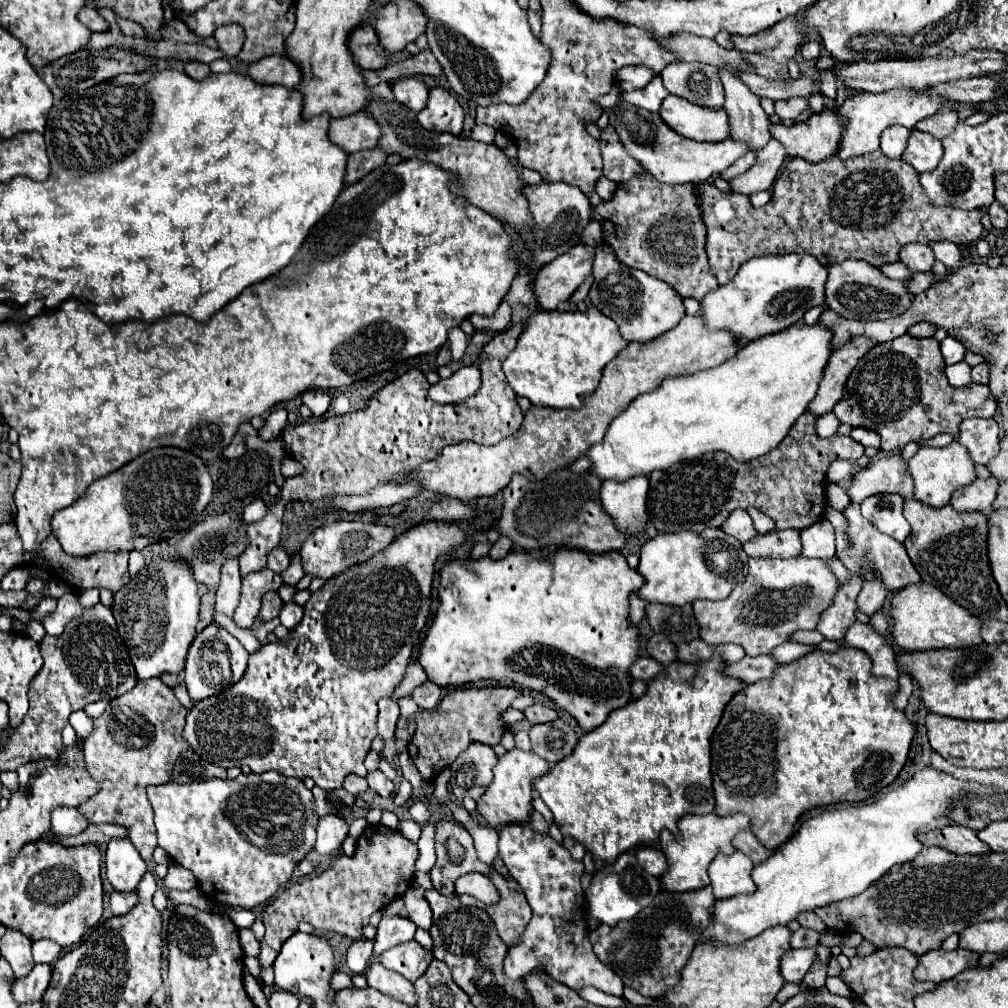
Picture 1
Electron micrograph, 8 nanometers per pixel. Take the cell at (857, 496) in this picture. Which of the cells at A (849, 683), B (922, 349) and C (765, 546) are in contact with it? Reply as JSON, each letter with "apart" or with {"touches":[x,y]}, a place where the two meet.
{"A":"apart","B":{"touches":[890,452]},"C":"apart"}

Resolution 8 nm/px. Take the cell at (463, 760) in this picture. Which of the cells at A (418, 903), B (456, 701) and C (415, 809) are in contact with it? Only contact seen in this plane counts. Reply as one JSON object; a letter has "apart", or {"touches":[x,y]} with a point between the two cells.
{"A":"apart","B":{"touches":[467,747]},"C":"apart"}

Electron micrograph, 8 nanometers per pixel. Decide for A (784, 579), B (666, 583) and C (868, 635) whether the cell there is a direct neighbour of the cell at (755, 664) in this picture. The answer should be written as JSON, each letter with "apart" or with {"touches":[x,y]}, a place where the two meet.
{"A":{"touches":[758,654]},"B":"apart","C":"apart"}

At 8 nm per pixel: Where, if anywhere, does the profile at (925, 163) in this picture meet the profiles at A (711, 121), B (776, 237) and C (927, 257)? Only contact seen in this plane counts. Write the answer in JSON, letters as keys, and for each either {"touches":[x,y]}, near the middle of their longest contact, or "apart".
{"A":"apart","B":{"touches":[910,165]},"C":"apart"}

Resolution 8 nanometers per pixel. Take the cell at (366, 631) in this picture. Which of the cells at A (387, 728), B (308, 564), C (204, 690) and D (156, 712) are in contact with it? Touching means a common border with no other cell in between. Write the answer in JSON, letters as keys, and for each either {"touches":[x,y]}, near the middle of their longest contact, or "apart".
{"A":{"touches":[378,712]},"B":{"touches":[365,561]},"C":{"touches":[229,687]},"D":{"touches":[183,730]}}

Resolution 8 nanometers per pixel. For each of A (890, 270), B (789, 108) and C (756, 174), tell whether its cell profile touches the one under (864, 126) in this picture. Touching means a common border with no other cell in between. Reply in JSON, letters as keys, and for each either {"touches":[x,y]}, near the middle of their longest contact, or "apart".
{"A":"apart","B":"apart","C":"apart"}

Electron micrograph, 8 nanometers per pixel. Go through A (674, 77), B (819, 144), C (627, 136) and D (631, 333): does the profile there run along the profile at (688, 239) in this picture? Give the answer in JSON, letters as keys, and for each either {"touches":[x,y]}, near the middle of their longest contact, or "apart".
{"A":"apart","B":"apart","C":{"touches":[667,183]},"D":{"touches":[643,270]}}

